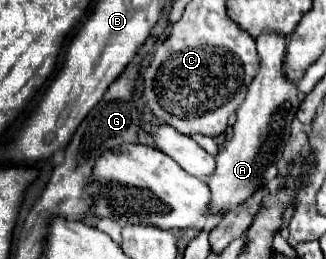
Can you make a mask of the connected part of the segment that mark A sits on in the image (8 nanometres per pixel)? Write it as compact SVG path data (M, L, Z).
M266 32L256 38L260 66L254 80L248 86L248 94L236 112L236 124L230 136L226 136L220 152L216 154L216 170L206 176L206 184L212 192L206 216L230 212L246 202L256 190L266 184L266 168L276 164L290 138L290 124L300 106L298 88L284 76L284 56L288 36Z

